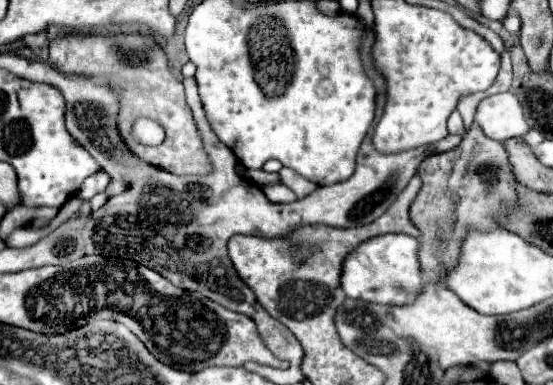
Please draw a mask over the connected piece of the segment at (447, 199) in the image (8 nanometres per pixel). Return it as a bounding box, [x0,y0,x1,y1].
[410,125,516,281]

